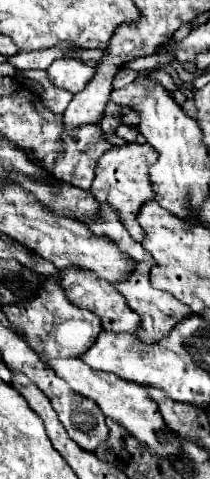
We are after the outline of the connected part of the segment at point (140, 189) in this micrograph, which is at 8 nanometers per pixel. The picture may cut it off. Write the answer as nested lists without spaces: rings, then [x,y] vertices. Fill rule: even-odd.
[[[130,143],[130,145],[124,145],[124,147],[112,147],[110,151],[106,151],[102,155],[102,161],[98,163],[96,179],[94,179],[92,189],[90,189],[90,193],[94,193],[98,203],[110,205],[112,209],[116,209],[120,213],[120,221],[128,229],[130,237],[138,243],[144,237],[144,229],[138,225],[136,215],[140,213],[142,205],[146,205],[148,201],[154,201],[148,165],[152,165],[156,159],[158,159],[158,153],[154,149],[150,149],[150,145]]]

